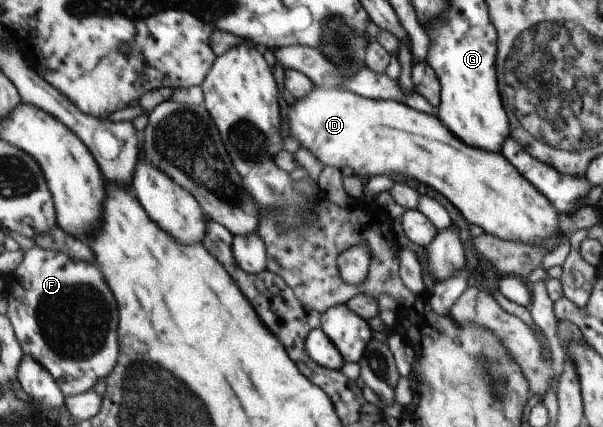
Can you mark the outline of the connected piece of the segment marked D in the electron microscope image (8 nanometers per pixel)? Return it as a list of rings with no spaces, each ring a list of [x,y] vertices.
[[[315,86],[308,96],[295,100],[294,104],[288,106],[288,128],[289,135],[296,138],[302,148],[310,150],[324,166],[350,166],[364,182],[370,176],[378,174],[396,174],[418,180],[440,192],[470,224],[476,224],[484,232],[498,238],[526,244],[542,244],[550,236],[561,235],[561,215],[554,210],[554,204],[550,204],[550,200],[542,192],[538,192],[538,188],[530,184],[504,155],[466,146],[436,116],[410,110],[408,106],[390,100],[370,100],[346,89],[323,89]]]

